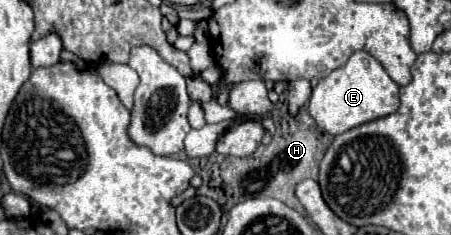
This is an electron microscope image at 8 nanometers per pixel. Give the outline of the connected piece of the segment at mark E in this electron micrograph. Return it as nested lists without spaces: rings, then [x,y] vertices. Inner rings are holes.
[[[360,50],[354,52],[344,66],[318,82],[318,86],[312,90],[308,112],[322,130],[332,136],[338,136],[354,126],[396,112],[400,106],[398,90],[398,84],[386,74],[382,64],[368,52]]]

